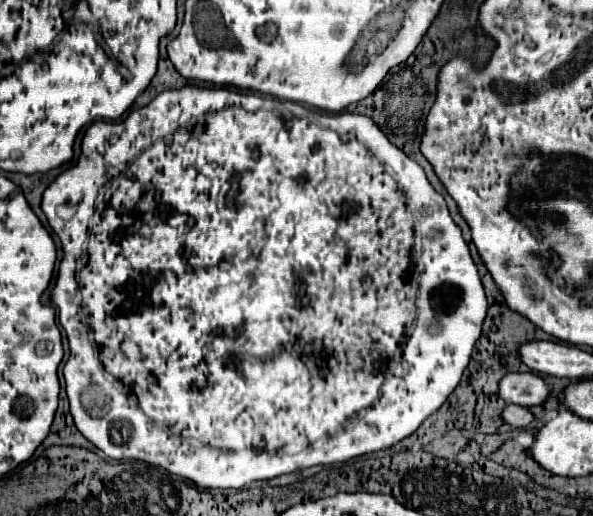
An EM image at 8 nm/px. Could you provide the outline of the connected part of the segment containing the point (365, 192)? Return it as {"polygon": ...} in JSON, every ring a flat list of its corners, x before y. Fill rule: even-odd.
{"polygon":[[185,85,181,89,165,89,149,105,131,111,123,123,95,121,93,125,89,125,83,135,83,141,81,141,81,155,77,159,77,165,65,169,45,189,41,209,47,215,47,221,53,229,53,233,59,237,61,249,63,249,63,259,59,263,59,275,57,275,57,283,55,283,51,299,61,315,61,327,65,329,67,339,69,339,71,357,65,363,63,375,65,375,65,383,67,383,71,415,75,419,77,429,83,433,85,439,89,439,97,449,101,449,113,461,121,461,121,459,145,461,149,465,163,467,165,471,179,475,183,479,189,479,195,485,207,487,207,489,241,489,243,485,247,485,251,481,273,479,273,477,279,477,285,473,313,467,313,465,345,463,359,455,389,449,395,443,403,441,405,437,413,435,421,427,421,423,429,415,433,415,459,385,461,375,463,375,465,367,469,365,473,347,475,347,477,339,481,337,483,321,487,317,487,297,485,297,477,267,469,255,469,247,461,235,461,229,453,223,453,219,449,215,445,199,429,185,425,171,413,159,409,159,401,149,397,149,385,137,385,133,373,123,373,119,369,119,365,115,357,115,357,113,323,115,323,113,317,113,303,105,297,105,293,101,279,101,273,97,233,91,227,87],[57,207,75,207,73,219,63,219,61,215,57,215]]}

